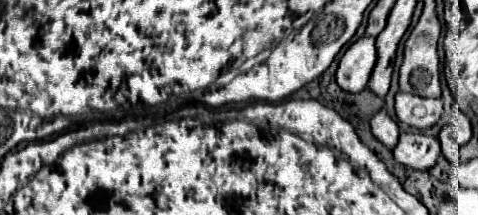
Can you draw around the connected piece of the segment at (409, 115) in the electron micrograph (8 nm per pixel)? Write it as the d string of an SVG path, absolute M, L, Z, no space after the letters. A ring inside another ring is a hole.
M402 91L396 93L394 107L396 107L396 117L402 123L416 127L416 129L432 127L444 111L440 99L424 99L424 97L402 93Z

